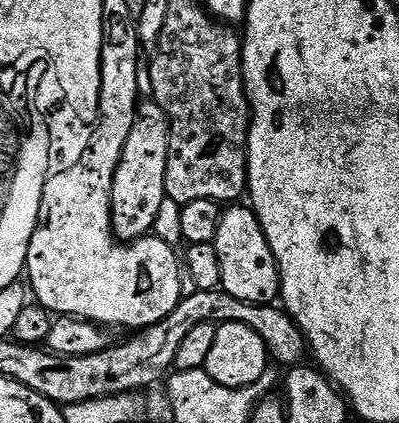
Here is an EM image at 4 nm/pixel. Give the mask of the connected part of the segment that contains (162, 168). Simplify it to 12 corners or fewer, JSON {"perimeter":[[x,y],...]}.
{"perimeter":[[139,102],[114,171],[110,226],[129,245],[166,197],[170,118]]}

